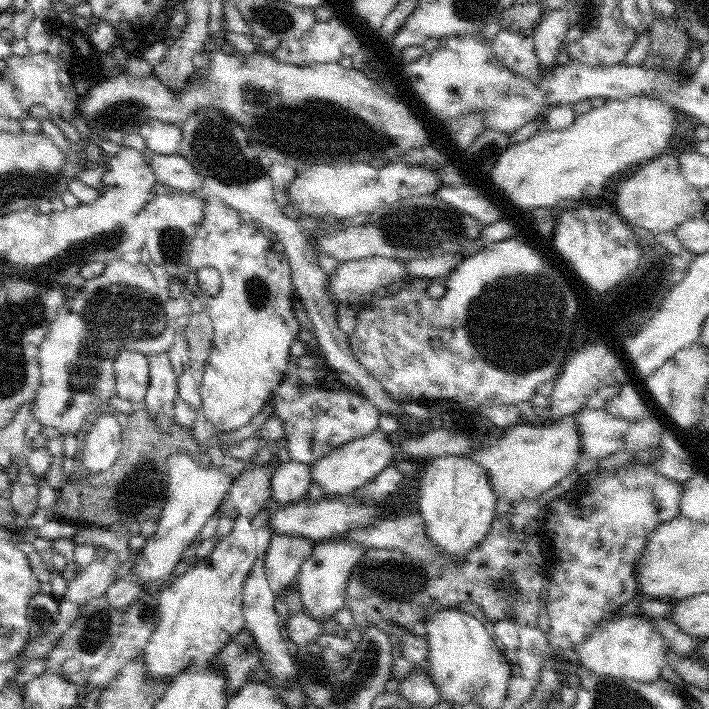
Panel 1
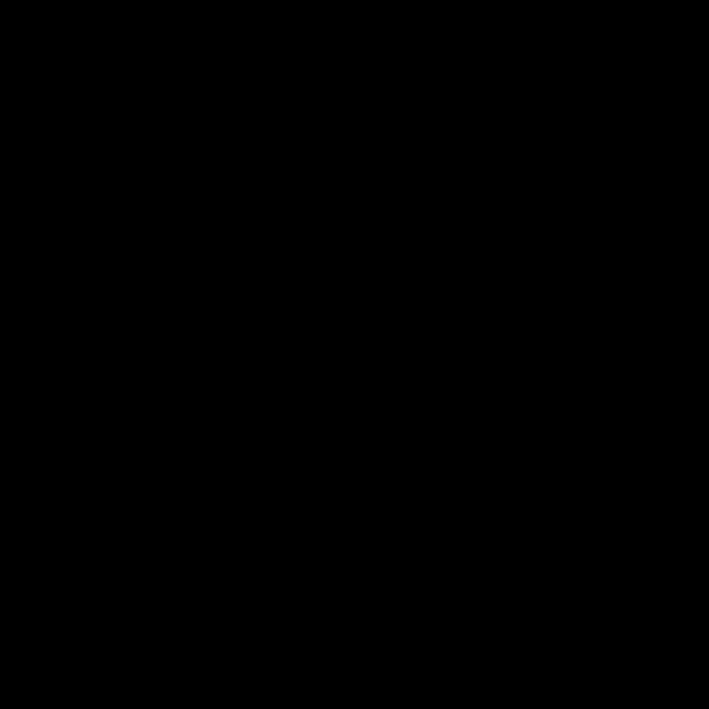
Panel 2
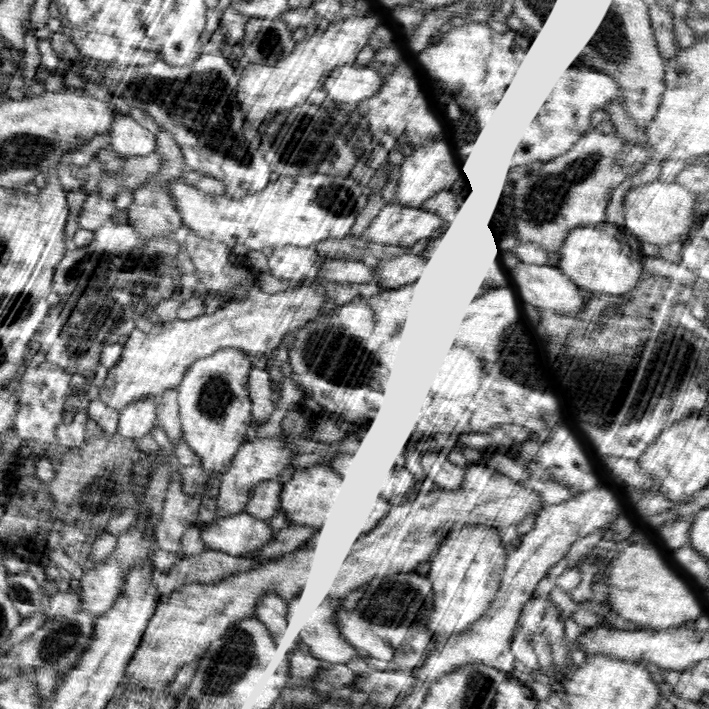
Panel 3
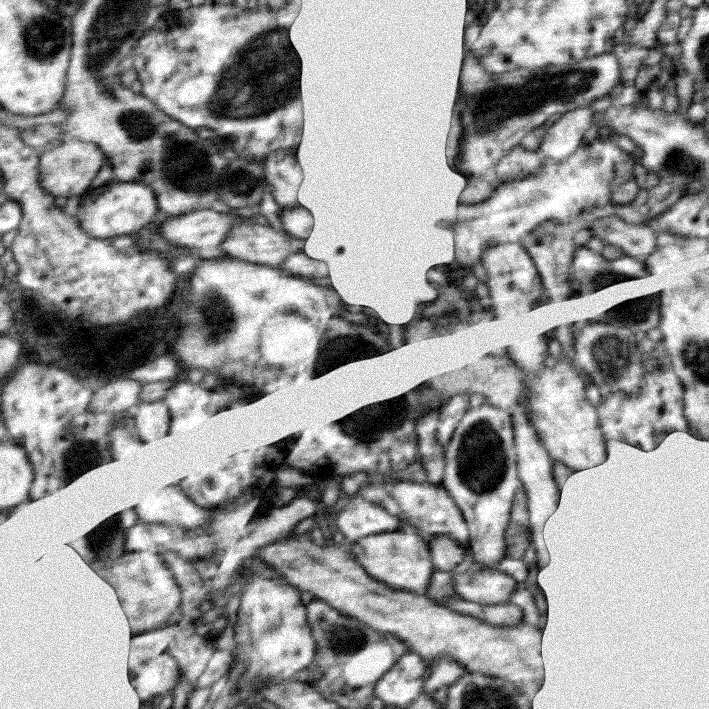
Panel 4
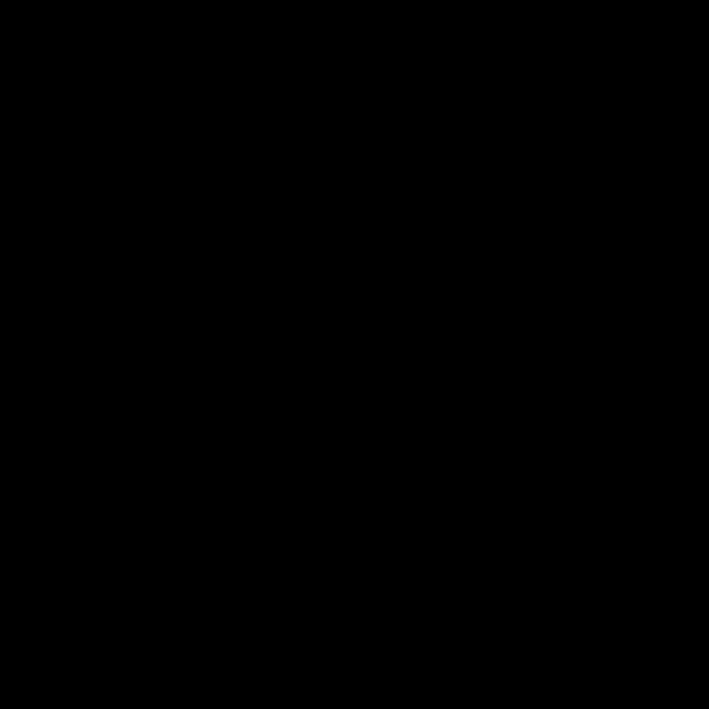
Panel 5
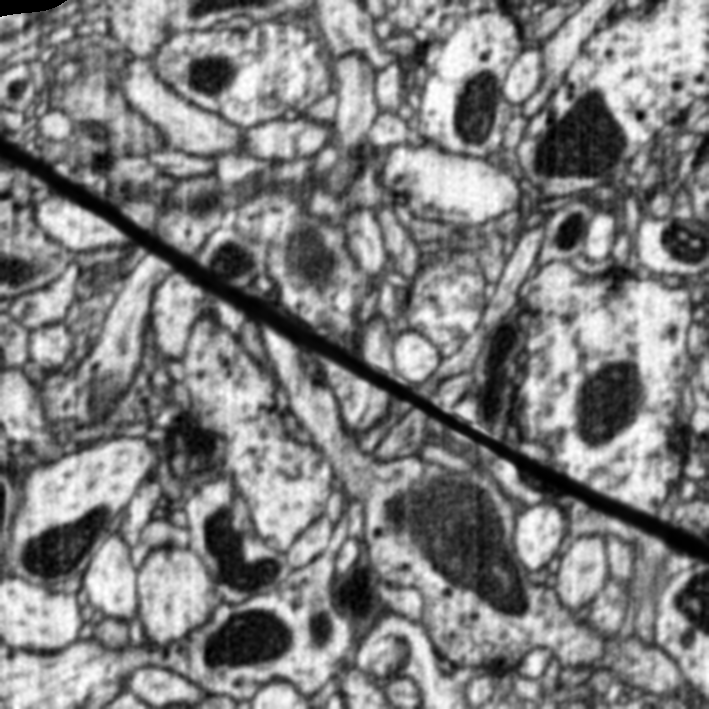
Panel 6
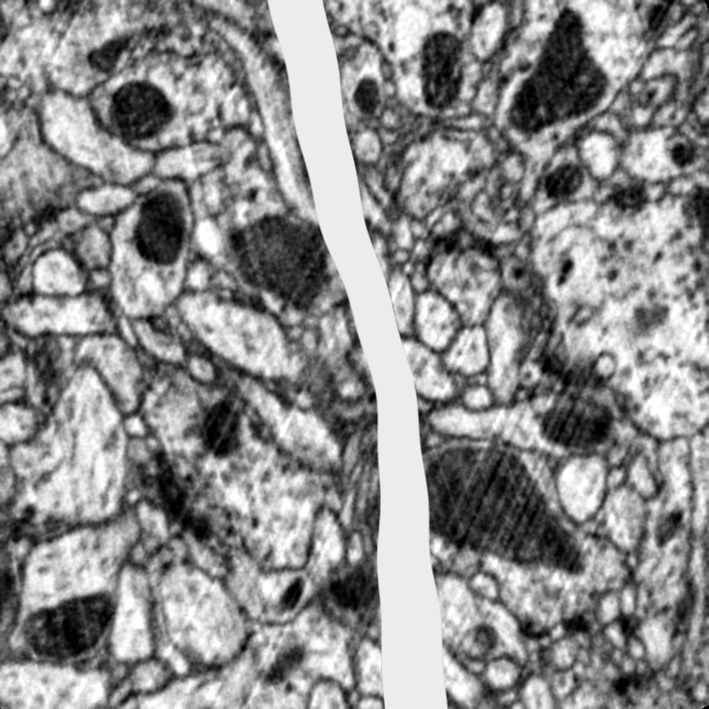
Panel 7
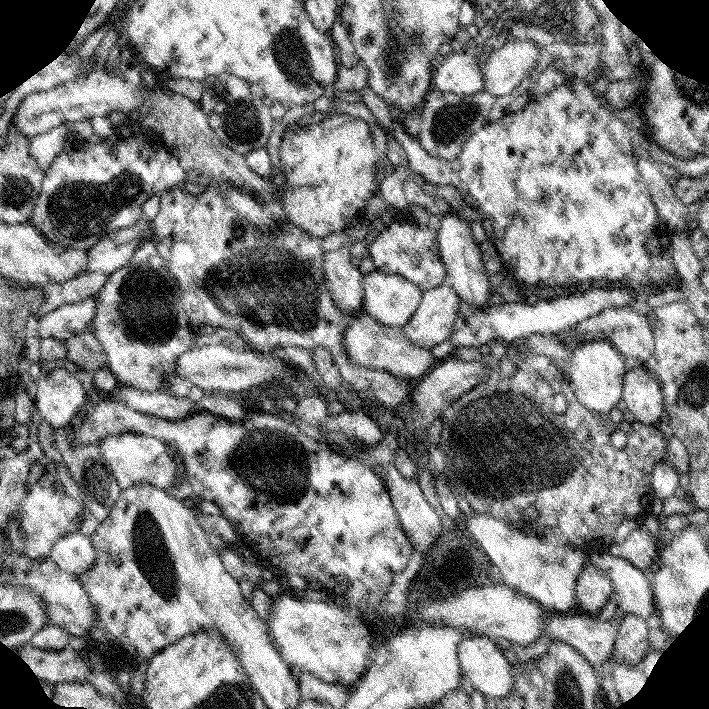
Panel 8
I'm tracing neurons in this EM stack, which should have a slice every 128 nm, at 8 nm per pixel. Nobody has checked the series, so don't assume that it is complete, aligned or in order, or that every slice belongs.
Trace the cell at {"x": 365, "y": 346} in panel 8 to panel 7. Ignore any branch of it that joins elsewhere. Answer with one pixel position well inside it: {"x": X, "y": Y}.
{"x": 423, "y": 370}

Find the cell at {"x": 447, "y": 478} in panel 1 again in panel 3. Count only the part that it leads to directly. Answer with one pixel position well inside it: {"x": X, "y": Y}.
{"x": 466, "y": 570}

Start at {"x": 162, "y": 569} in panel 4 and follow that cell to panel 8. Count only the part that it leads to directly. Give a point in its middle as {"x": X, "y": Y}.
{"x": 327, "y": 640}

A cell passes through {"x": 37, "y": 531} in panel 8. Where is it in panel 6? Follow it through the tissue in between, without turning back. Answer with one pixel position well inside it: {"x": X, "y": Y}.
{"x": 49, "y": 306}

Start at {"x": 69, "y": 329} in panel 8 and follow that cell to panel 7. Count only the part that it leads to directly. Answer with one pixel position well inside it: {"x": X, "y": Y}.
{"x": 107, "y": 200}

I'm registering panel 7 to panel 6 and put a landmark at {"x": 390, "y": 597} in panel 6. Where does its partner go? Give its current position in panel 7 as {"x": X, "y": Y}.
{"x": 463, "y": 585}

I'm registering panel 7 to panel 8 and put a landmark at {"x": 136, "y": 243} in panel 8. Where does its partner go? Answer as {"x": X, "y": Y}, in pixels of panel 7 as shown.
{"x": 176, "y": 165}

